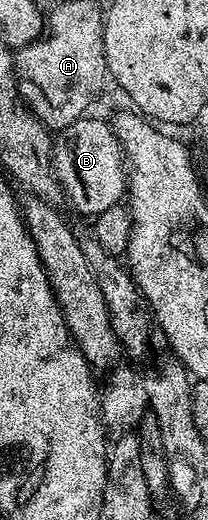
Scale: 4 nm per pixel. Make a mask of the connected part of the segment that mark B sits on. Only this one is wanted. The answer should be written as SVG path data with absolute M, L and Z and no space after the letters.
M79 119L71 126L60 129L53 146L53 172L61 183L61 191L67 204L69 200L70 206L75 211L82 212L90 218L96 218L111 206L122 203L127 192L127 161L125 151L121 148L121 143L117 141L117 134L112 127L101 120L89 119Z

